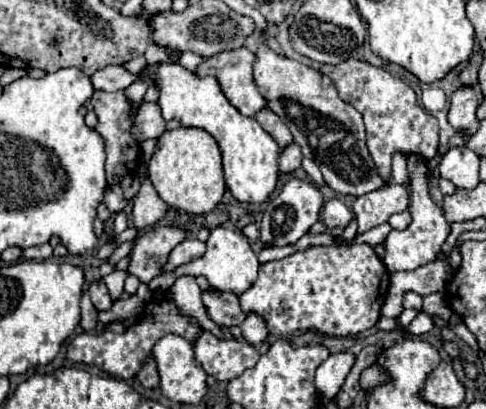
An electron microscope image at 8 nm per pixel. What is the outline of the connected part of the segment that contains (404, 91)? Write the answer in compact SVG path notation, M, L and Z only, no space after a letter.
M349 59L339 65L321 65L321 73L331 77L341 99L353 105L363 115L367 129L367 149L371 159L375 161L379 177L385 183L391 181L391 157L395 153L419 155L425 161L431 161L437 155L437 119L417 103L415 91L399 77L393 77L385 69L359 59Z

